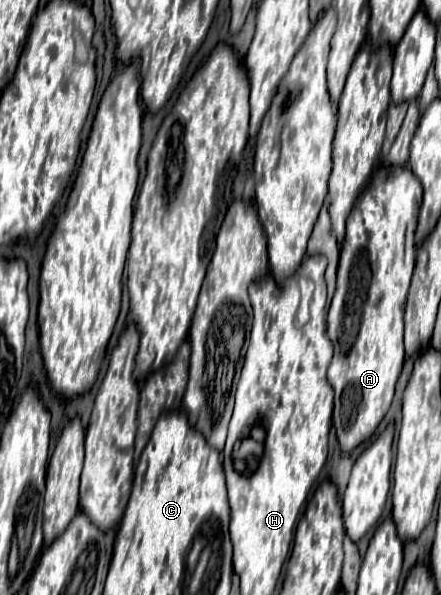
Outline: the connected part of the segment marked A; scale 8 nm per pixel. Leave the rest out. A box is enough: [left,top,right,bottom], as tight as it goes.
[327,168,421,452]

